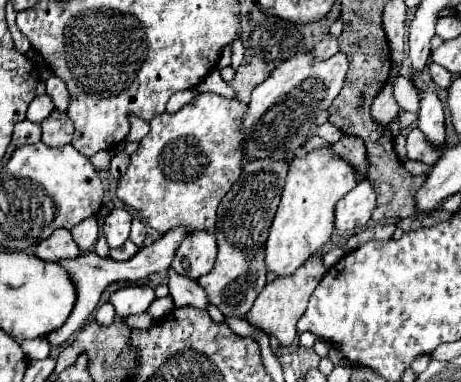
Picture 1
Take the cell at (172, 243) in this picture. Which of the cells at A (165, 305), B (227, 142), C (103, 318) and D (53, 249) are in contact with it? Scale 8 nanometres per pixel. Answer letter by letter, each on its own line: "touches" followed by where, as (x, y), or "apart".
A: apart
B: touches (180, 225)
C: touches (96, 309)
D: touches (70, 258)

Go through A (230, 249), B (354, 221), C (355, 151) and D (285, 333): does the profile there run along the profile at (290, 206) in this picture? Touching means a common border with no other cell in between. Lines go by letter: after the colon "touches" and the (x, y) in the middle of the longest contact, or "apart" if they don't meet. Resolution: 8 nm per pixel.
A: touches (273, 218)
B: touches (346, 192)
C: touches (345, 160)
D: touches (298, 268)

